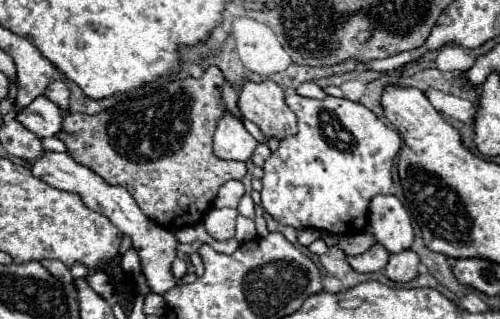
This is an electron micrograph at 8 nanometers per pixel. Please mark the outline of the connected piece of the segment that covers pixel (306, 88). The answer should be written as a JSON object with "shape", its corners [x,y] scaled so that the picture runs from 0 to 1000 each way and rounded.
{"shape":[[[606,260],[598,279],[594,279],[598,298],[606,304],[630,304],[630,310],[650,310],[654,292],[634,266],[634,260]]]}

